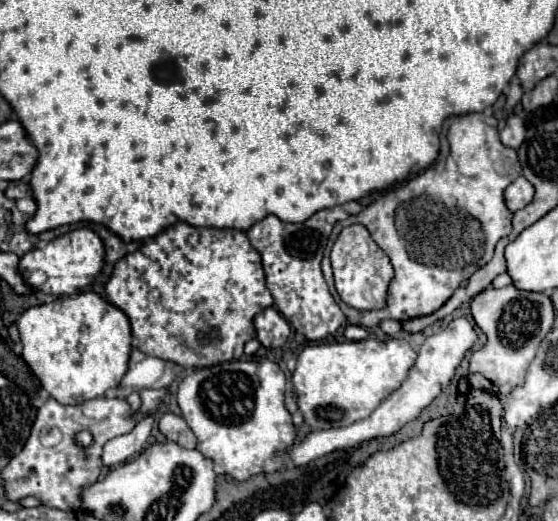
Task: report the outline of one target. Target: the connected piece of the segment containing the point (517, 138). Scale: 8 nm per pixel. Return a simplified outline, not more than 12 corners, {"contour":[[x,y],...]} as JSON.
{"contour":[[510,115],[500,131],[502,145],[518,149],[526,137],[524,121]]}

